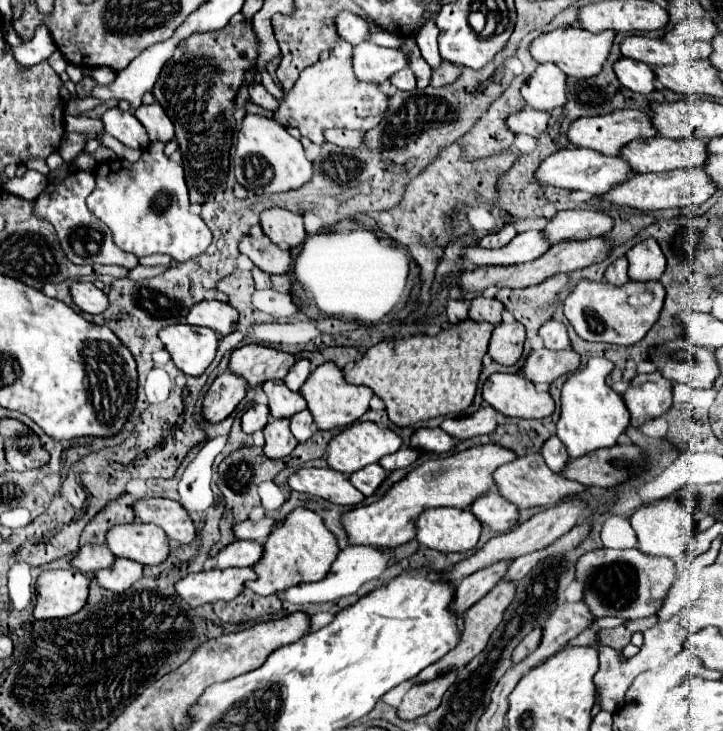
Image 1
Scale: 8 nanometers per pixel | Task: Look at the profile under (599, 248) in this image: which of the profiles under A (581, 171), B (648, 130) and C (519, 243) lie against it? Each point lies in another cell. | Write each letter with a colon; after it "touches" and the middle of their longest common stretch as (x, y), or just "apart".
A: apart
B: apart
C: touches (516, 263)

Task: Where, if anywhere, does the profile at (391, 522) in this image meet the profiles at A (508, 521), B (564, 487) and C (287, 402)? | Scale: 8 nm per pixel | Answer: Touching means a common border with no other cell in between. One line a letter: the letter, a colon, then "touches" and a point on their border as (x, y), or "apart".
A: touches (481, 496)
B: touches (496, 469)
C: apart

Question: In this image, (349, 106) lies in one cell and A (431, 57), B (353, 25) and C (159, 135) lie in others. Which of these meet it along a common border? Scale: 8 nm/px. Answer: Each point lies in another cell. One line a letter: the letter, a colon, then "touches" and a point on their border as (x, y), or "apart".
A: apart
B: touches (346, 41)
C: apart

